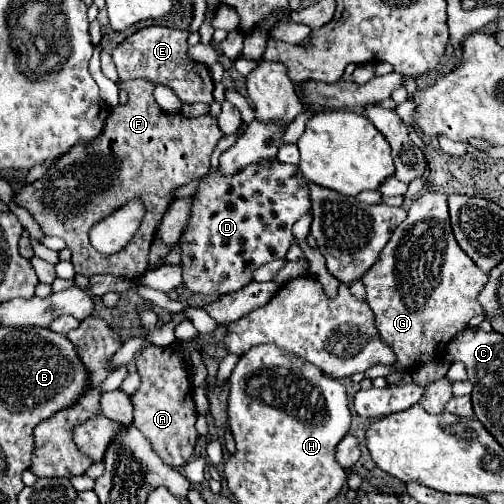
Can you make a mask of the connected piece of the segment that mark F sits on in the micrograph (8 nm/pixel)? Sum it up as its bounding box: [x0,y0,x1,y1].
[15,79,223,279]

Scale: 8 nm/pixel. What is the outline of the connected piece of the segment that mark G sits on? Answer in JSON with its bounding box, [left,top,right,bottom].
[363,193,487,365]

